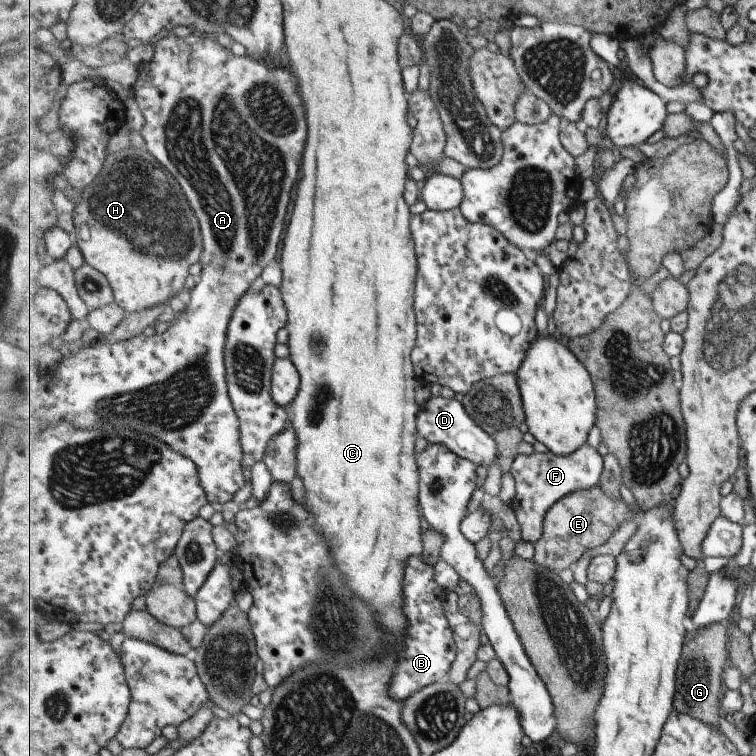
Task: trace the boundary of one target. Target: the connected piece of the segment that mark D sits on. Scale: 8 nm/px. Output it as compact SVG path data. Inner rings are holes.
M431 395L419 414L418 436L425 438L429 444L444 444L461 458L476 462L477 466L488 468L493 462L497 462L497 444L493 436L471 418L462 402L453 398Z

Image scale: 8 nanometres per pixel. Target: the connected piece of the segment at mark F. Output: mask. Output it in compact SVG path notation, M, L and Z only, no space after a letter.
M588 444L575 450L569 456L559 456L551 451L534 452L531 455L517 455L510 470L515 480L516 493L511 501L520 525L521 538L534 545L543 538L543 525L547 511L568 494L593 488L599 484L603 474L603 456Z

